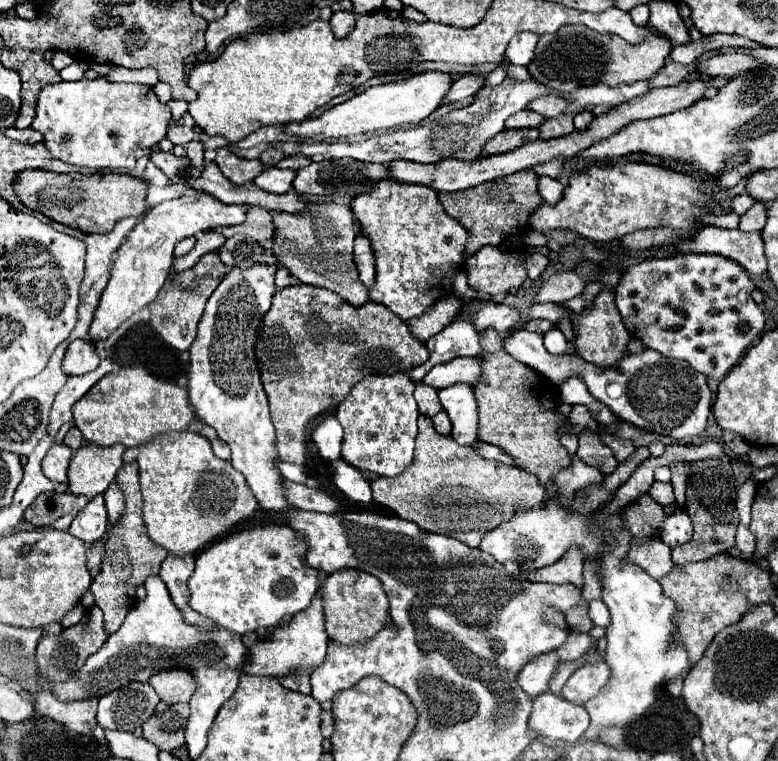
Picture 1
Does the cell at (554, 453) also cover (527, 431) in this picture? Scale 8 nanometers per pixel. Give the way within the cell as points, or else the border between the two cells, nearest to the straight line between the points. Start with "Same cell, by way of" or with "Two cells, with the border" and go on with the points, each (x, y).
Same cell, by way of (540, 439)

